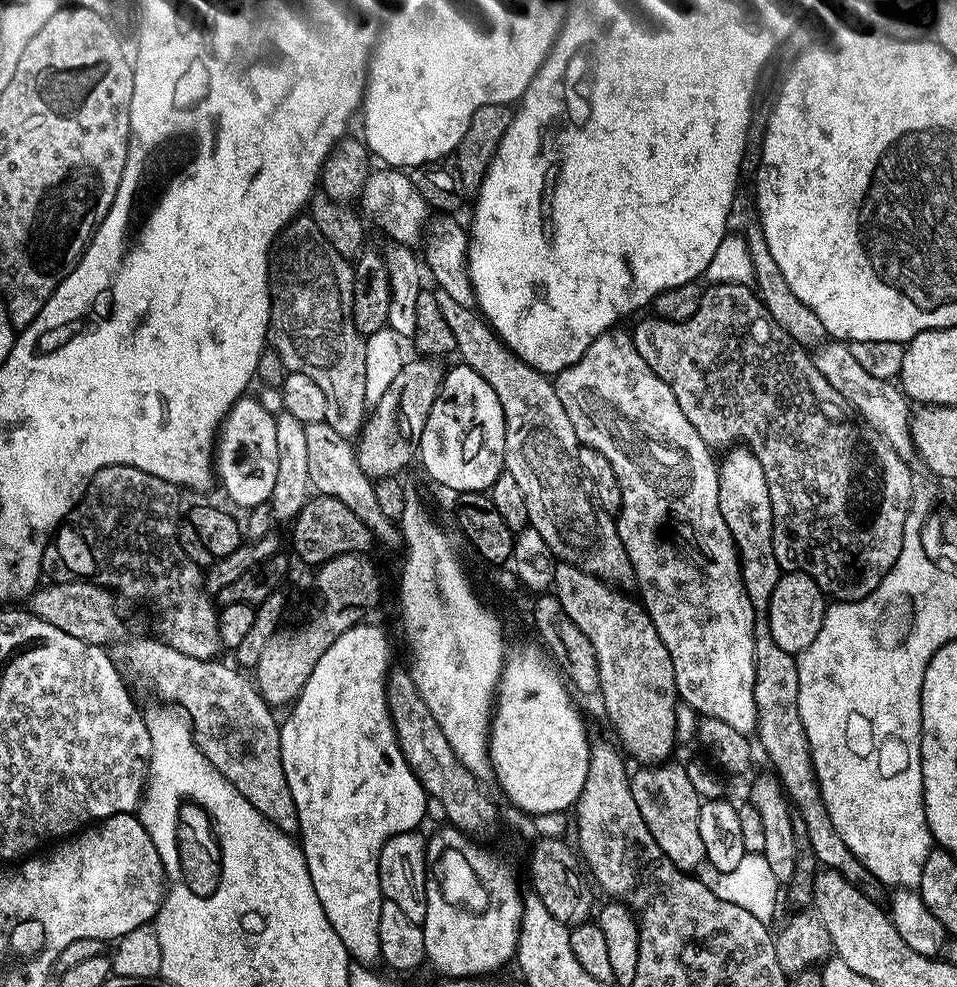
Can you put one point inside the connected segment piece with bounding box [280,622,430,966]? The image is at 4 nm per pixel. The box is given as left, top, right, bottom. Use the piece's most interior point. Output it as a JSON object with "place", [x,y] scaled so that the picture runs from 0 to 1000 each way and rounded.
{"place":[369,800]}

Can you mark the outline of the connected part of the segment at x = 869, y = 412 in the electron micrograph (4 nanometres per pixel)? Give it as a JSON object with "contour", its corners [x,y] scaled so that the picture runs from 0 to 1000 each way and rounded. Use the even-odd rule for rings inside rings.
{"contour":[[[862,348],[852,354],[851,364],[859,383],[863,383],[863,387],[867,387],[867,391],[871,391],[876,399],[880,399],[882,409],[889,413],[902,429],[914,436],[944,466],[952,467],[957,462],[957,454],[953,450],[953,441],[949,439],[951,406],[944,396],[933,386],[912,383],[893,365],[892,359],[888,359],[885,348]]]}

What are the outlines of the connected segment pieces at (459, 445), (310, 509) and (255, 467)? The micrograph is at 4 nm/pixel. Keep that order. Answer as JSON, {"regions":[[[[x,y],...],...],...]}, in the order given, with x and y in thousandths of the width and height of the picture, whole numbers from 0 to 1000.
{"regions":[[[[478,368],[478,373],[468,373],[464,378],[464,387],[460,398],[456,400],[454,411],[449,415],[449,424],[445,424],[445,436],[441,436],[437,466],[443,469],[447,482],[457,486],[472,501],[482,498],[509,499],[527,473],[527,420],[525,407],[520,407],[520,399],[512,395],[512,389],[504,379],[499,379],[491,371]]],[[[327,502],[315,519],[304,530],[305,555],[309,558],[309,563],[318,571],[333,573],[340,571],[342,567],[348,567],[351,563],[356,563],[363,559],[383,560],[385,554],[391,551],[391,544],[385,538],[385,534],[362,513],[358,509],[353,509],[353,505],[344,503]]],[[[263,399],[251,402],[238,416],[231,430],[224,459],[224,478],[234,498],[254,517],[281,510],[278,501],[286,492],[286,478],[290,477],[290,440],[288,421],[280,418]]]]}

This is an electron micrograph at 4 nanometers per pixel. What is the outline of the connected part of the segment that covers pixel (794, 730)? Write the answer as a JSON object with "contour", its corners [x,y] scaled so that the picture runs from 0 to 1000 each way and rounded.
{"contour":[[[766,452],[750,466],[750,513],[757,521],[757,528],[769,550],[769,559],[773,563],[773,581],[780,602],[786,616],[794,623],[790,626],[788,643],[790,645],[790,686],[788,687],[788,711],[790,712],[790,740],[794,754],[808,774],[809,785],[815,789],[815,795],[825,812],[827,818],[842,833],[842,845],[846,845],[846,857],[851,857],[854,872],[864,882],[880,886],[893,900],[899,901],[911,912],[918,913],[921,897],[911,889],[909,881],[876,849],[876,841],[863,825],[863,817],[857,807],[857,797],[853,791],[853,782],[848,779],[848,761],[834,723],[834,675],[832,665],[817,659],[805,642],[801,621],[805,614],[805,602],[813,594],[817,578],[813,565],[809,565],[807,552],[807,514],[805,496],[796,468],[781,452]]]}

